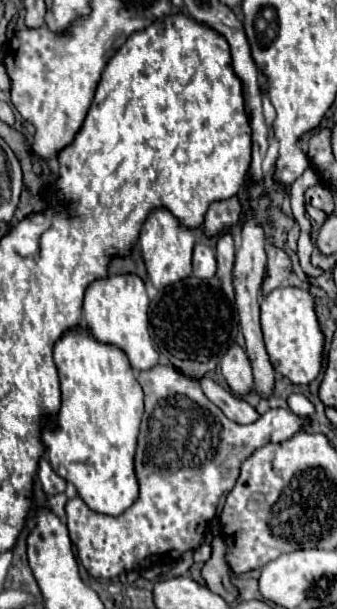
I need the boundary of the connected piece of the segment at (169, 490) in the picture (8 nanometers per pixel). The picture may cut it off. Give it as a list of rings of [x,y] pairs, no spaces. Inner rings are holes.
[[[157,364],[147,372],[137,372],[135,378],[139,380],[145,392],[145,414],[135,456],[135,472],[139,478],[139,500],[125,514],[117,518],[91,512],[79,496],[67,502],[67,528],[71,544],[77,548],[77,558],[91,576],[101,580],[111,580],[129,570],[145,570],[151,566],[173,564],[175,560],[179,560],[183,552],[197,546],[201,542],[201,536],[205,536],[209,522],[217,512],[221,496],[231,492],[231,488],[235,486],[241,462],[263,444],[289,440],[299,430],[311,424],[311,416],[299,416],[283,408],[269,410],[255,424],[247,426],[237,424],[229,420],[215,404],[211,404],[211,400],[207,400],[199,380],[183,376],[173,366]],[[213,420],[219,420],[219,424],[223,426],[219,434],[221,442],[215,448],[215,452],[213,452]]]

